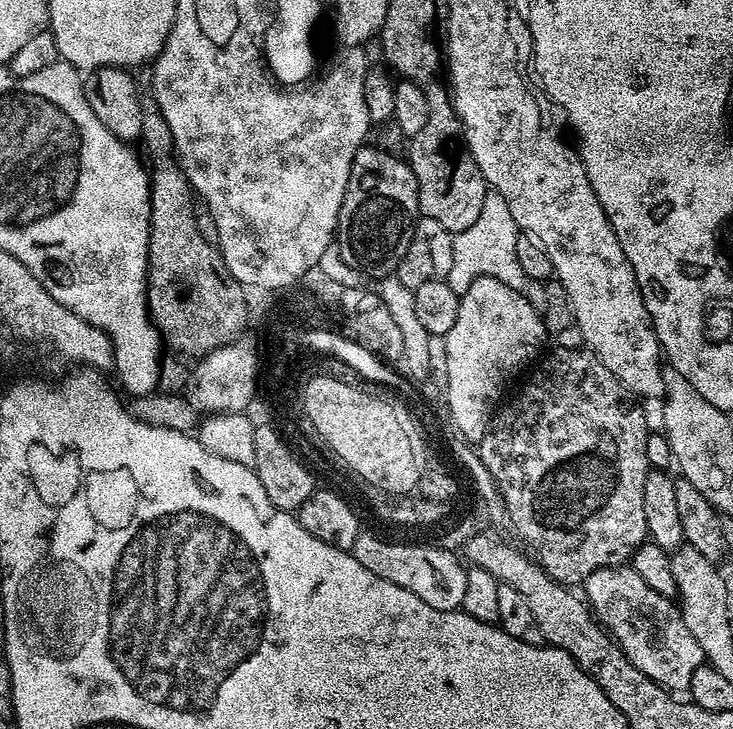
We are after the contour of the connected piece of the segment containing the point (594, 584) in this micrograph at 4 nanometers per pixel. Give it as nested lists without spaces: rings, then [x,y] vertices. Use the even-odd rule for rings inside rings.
[[[613,566],[594,570],[594,574],[590,574],[582,582],[583,588],[587,603],[595,609],[599,619],[610,629],[611,635],[624,649],[626,658],[630,658],[630,662],[634,662],[634,666],[638,666],[642,674],[646,674],[660,687],[676,694],[687,693],[690,678],[694,678],[694,670],[698,670],[698,666],[705,663],[705,659],[702,646],[698,646],[694,634],[686,630],[686,622],[682,618],[679,607],[657,590],[652,590],[631,566]],[[636,636],[648,648],[632,648],[636,644]]]

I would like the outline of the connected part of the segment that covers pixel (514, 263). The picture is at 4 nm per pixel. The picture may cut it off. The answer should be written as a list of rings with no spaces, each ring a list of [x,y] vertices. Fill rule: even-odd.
[[[489,190],[486,198],[482,198],[482,211],[478,213],[478,219],[475,220],[474,226],[466,226],[466,230],[452,236],[452,264],[446,273],[450,287],[463,294],[478,278],[489,276],[498,278],[498,282],[511,288],[527,289],[526,286],[529,287],[530,281],[518,262],[518,238],[521,234],[514,222],[514,214],[510,214],[510,206],[506,206],[506,198],[502,198],[502,194]]]

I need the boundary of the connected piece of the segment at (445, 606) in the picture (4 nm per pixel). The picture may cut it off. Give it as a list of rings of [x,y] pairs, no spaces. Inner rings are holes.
[[[371,537],[357,539],[351,548],[351,554],[370,570],[370,574],[378,574],[378,578],[386,578],[386,582],[394,582],[394,586],[402,586],[402,590],[410,590],[410,594],[418,594],[426,606],[434,606],[434,610],[443,612],[457,611],[466,598],[466,574],[468,568],[461,557],[451,552],[451,547],[436,549],[434,546],[422,544],[419,548],[389,547]]]

